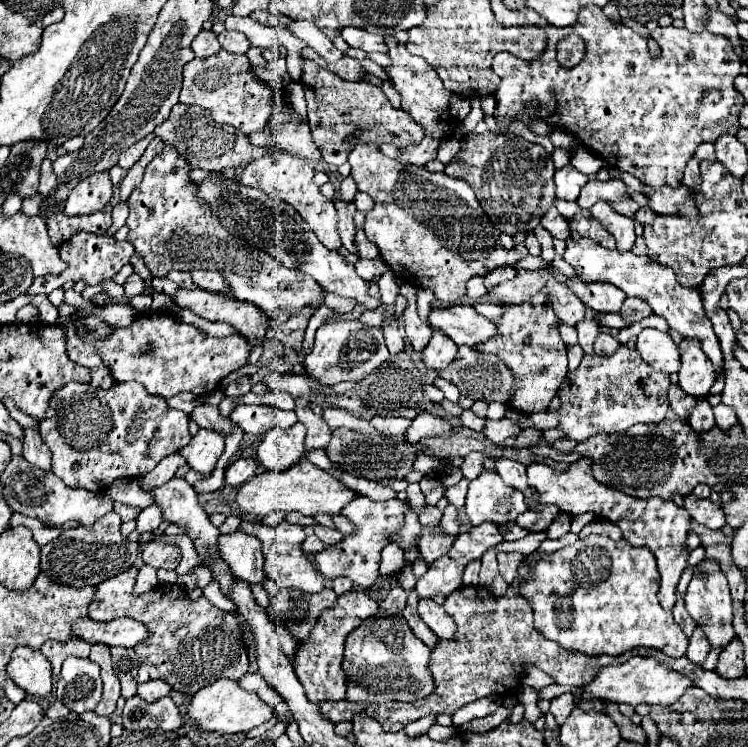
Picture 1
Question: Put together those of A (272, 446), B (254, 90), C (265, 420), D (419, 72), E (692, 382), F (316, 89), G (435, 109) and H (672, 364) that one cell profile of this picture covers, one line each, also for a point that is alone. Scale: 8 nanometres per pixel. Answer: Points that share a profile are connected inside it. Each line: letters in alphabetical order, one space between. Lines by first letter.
A
B
C
D G
E
F
H

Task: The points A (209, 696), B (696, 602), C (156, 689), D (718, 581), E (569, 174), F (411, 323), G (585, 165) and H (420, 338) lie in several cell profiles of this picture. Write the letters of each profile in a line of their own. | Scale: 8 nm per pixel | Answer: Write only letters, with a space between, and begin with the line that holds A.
A
B D
C
E
F H
G

